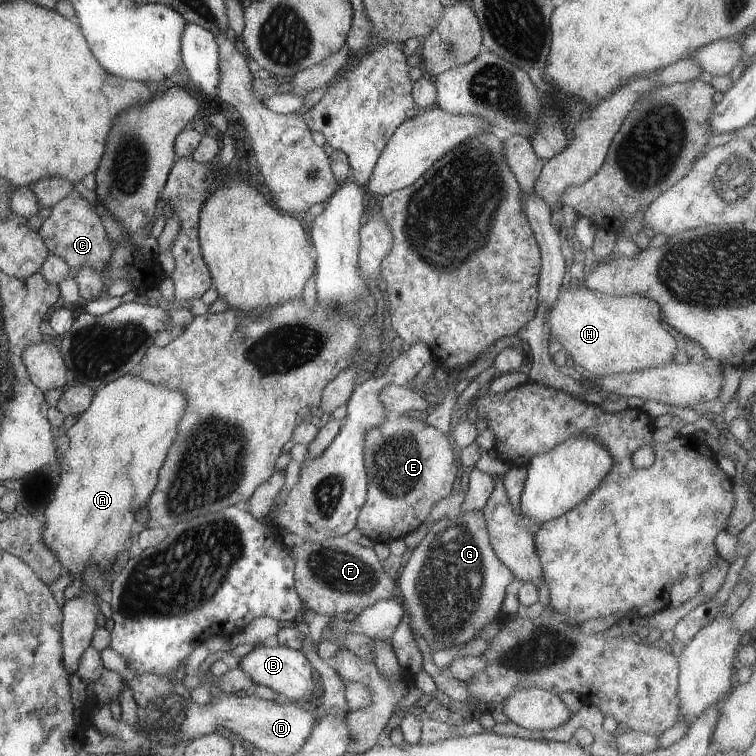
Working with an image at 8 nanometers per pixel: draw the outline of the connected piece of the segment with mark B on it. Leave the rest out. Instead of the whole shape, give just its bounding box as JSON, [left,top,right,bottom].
[238,644,313,706]

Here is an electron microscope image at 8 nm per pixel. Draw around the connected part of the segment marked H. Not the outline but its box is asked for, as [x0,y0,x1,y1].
[547,284,677,377]

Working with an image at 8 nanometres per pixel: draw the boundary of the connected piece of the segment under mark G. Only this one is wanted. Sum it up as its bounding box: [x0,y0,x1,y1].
[397,511,513,648]

